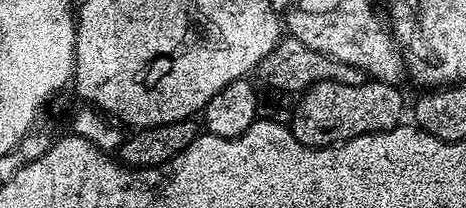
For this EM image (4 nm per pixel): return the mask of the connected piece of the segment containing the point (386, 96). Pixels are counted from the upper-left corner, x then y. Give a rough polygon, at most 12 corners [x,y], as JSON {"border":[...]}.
{"border":[[328,79],[296,100],[293,136],[331,147],[402,122],[392,83]]}

